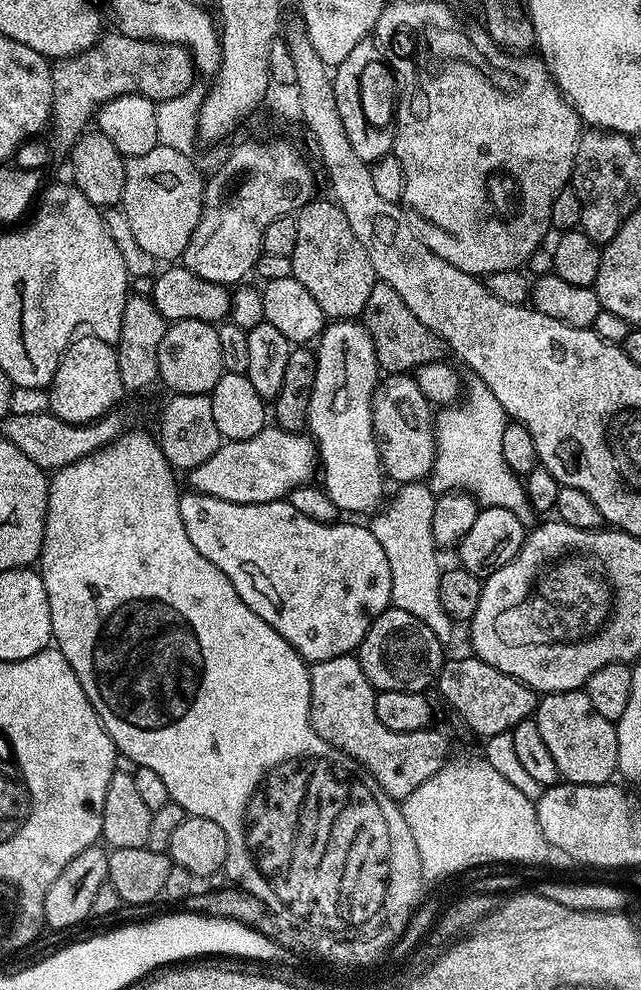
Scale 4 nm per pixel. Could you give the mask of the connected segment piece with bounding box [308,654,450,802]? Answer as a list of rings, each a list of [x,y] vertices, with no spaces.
[[[355,655],[339,656],[312,664],[308,669],[308,674],[310,722],[314,726],[314,730],[319,736],[326,738],[326,742],[330,742],[338,750],[350,754],[350,758],[358,761],[376,779],[378,786],[384,791],[384,795],[391,796],[397,802],[402,802],[407,796],[414,794],[414,790],[418,790],[418,786],[422,786],[422,782],[429,780],[449,759],[447,738],[440,732],[432,732],[431,727],[413,732],[399,732],[390,730],[386,726],[382,726],[382,722],[378,722],[377,691],[366,678],[360,661]]]

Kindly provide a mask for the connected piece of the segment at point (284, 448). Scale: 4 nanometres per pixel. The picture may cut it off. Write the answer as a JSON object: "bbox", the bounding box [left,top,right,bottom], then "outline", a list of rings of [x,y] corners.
{"bbox":[187,426,317,504],"outline":[[[265,426],[258,434],[254,434],[254,438],[221,443],[220,448],[206,458],[206,462],[187,473],[187,487],[226,502],[257,504],[285,499],[290,490],[309,483],[317,468],[315,445],[307,435]]]}

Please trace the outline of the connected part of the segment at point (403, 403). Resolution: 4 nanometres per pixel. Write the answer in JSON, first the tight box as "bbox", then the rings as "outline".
{"bbox":[372,374,434,485],"outline":[[[388,374],[381,379],[372,395],[372,421],[387,479],[396,480],[397,485],[423,481],[434,455],[434,408],[411,375]]]}

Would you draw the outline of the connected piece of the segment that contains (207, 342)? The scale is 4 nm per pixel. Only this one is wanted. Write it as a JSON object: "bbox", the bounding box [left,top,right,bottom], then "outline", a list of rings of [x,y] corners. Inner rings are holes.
{"bbox":[158,320,224,394],"outline":[[[177,320],[169,323],[165,327],[162,334],[162,342],[158,342],[158,370],[160,375],[158,377],[159,383],[165,384],[168,388],[173,388],[171,391],[176,394],[208,394],[211,393],[213,386],[218,382],[218,378],[224,375],[224,367],[222,366],[222,345],[218,342],[218,327],[216,324],[207,324],[201,320]]]}

